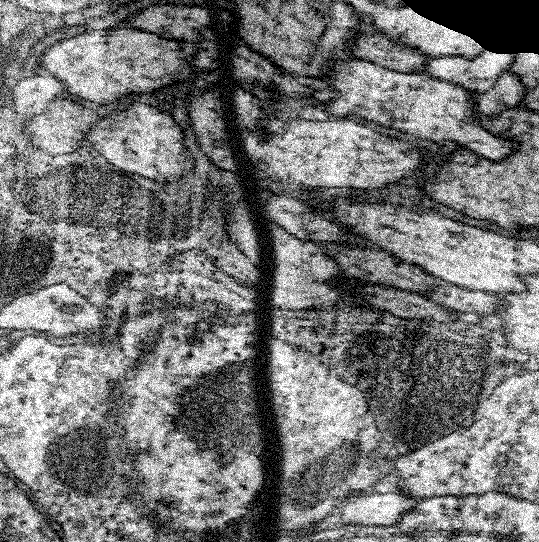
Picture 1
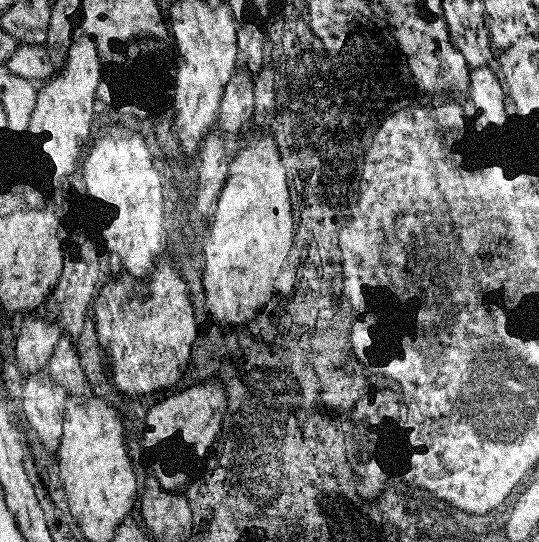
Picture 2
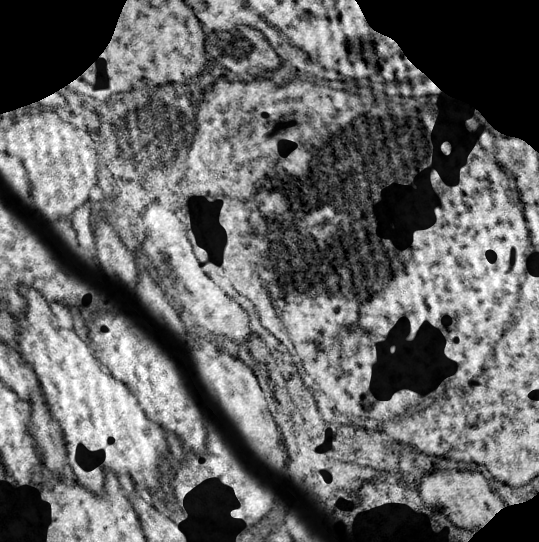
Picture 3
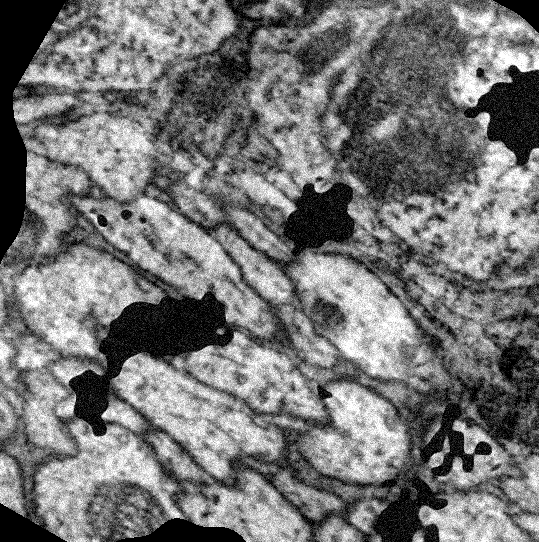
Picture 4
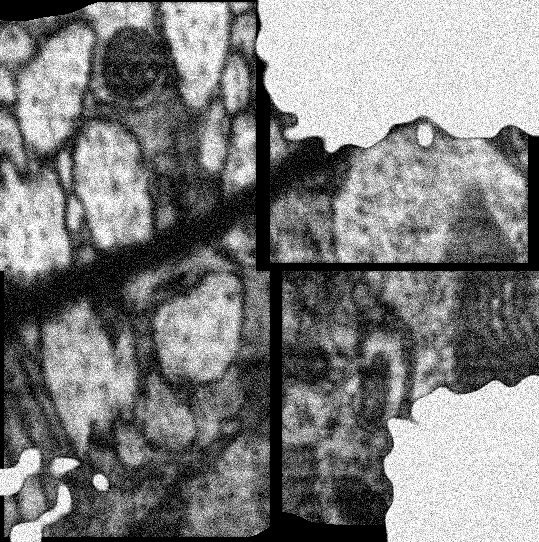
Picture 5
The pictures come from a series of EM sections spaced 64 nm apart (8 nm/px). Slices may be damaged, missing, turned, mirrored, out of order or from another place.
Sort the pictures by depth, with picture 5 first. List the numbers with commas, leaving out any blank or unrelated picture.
5, 2, 1, 4, 3

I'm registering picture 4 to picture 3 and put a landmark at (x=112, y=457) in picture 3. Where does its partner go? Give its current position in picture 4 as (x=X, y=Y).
(x=255, y=462)

